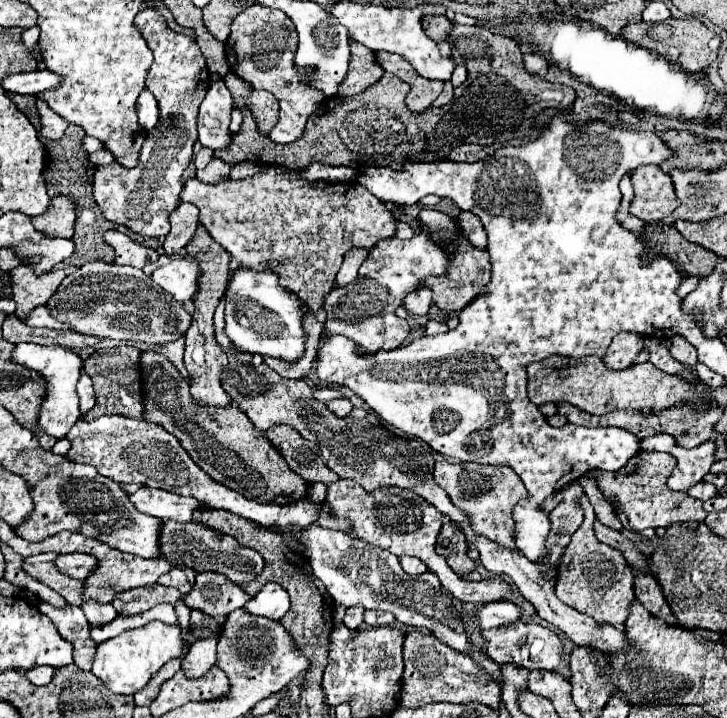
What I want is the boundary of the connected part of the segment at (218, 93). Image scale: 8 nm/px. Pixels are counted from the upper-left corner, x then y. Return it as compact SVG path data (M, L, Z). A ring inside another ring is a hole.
M222 80L212 82L198 114L198 142L206 148L222 148L230 142L230 112L234 100Z

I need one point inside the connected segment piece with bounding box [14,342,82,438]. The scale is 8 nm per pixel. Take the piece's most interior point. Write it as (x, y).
(61, 367)

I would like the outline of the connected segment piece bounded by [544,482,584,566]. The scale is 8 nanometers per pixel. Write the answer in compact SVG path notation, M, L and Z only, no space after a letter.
M572 482L566 484L564 488L566 492L562 502L550 512L550 522L552 522L552 532L550 532L550 558L546 558L544 562L556 564L560 560L560 554L566 550L566 544L570 542L570 536L580 528L584 514L582 514L582 506L578 504L578 498L584 494L580 482Z

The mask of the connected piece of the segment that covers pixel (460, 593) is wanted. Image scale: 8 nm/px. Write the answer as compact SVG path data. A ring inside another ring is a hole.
M338 480L328 486L326 502L332 508L332 514L340 518L348 518L354 524L354 536L360 540L366 540L368 544L374 544L378 548L386 548L396 556L408 554L418 556L422 562L426 562L428 570L438 574L442 586L452 592L462 602L470 604L490 604L490 602L504 602L512 596L512 588L502 578L490 578L480 582L468 582L460 576L456 576L446 560L436 554L436 540L438 532L442 528L442 514L428 504L422 496L418 496L410 488L398 488L398 486L384 486L374 492L366 492L356 480Z

